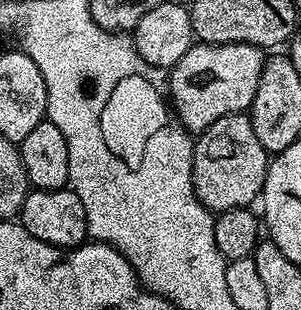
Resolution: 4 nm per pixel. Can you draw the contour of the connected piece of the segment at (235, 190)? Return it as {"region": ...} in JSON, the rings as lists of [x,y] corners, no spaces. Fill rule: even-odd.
{"region":[[[245,113],[223,115],[223,119],[215,119],[211,127],[196,138],[193,146],[193,186],[199,203],[203,203],[214,214],[228,209],[243,209],[252,206],[260,198],[261,188],[265,186],[265,176],[269,170],[271,157],[266,153],[263,143],[259,143],[255,135],[255,127],[251,127]]]}

